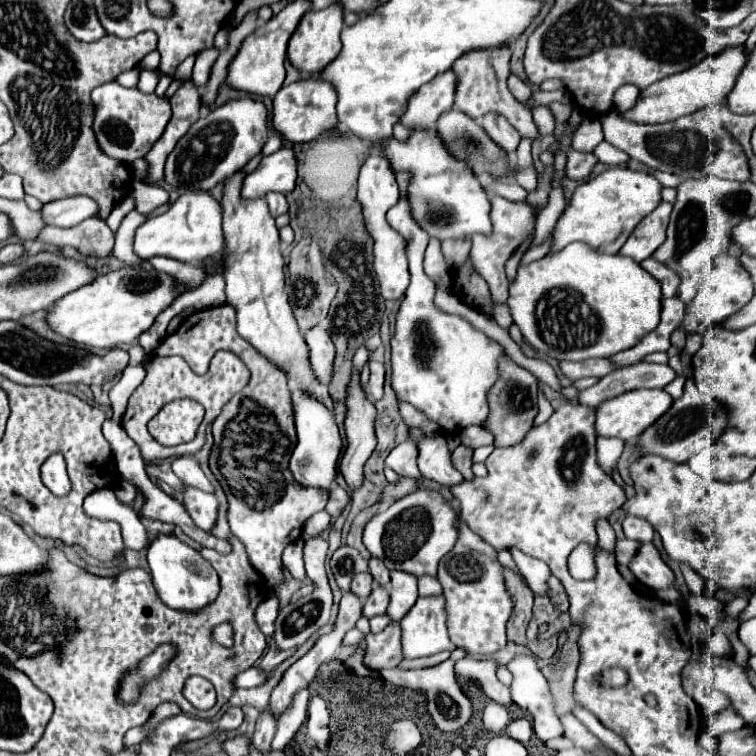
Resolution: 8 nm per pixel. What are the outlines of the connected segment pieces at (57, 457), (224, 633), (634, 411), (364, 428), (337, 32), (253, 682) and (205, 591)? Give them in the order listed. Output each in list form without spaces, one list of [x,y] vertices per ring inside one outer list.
[[[61,453],[52,454],[41,466],[41,480],[55,496],[67,496],[71,490],[66,463]]]
[[[223,622],[223,624],[215,626],[213,632],[211,632],[211,636],[213,636],[213,640],[217,644],[221,644],[225,648],[231,648],[233,646],[233,626],[229,622]]]
[[[631,390],[625,394],[619,394],[611,400],[605,400],[597,406],[595,410],[595,432],[597,436],[605,438],[619,438],[625,444],[631,444],[645,426],[651,426],[669,406],[671,406],[671,396],[665,390]]]
[[[353,372],[353,382],[349,384],[347,398],[347,418],[345,418],[345,434],[349,446],[341,460],[341,474],[349,482],[351,488],[361,486],[363,482],[363,464],[371,456],[377,440],[373,432],[375,406],[367,400],[363,388],[359,386],[359,374]]]
[[[333,2],[323,10],[307,10],[307,14],[303,14],[297,30],[289,40],[287,56],[291,64],[299,68],[301,74],[307,76],[313,76],[315,72],[323,70],[323,66],[327,66],[341,52],[341,30],[343,30],[343,8],[339,2]]]
[[[253,668],[253,670],[245,670],[237,676],[237,688],[253,688],[253,686],[261,686],[267,680],[267,672],[261,668]]]
[[[159,536],[147,548],[147,560],[151,566],[153,584],[161,602],[173,610],[197,610],[219,594],[219,576],[213,566],[191,546],[175,536]]]

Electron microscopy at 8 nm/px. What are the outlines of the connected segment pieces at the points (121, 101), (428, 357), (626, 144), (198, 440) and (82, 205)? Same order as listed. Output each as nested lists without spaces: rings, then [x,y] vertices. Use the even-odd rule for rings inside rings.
[[[117,82],[97,86],[91,92],[91,98],[95,104],[93,130],[101,150],[125,164],[133,164],[135,160],[143,158],[161,138],[171,118],[171,106],[167,98],[159,98],[157,94],[141,94],[137,88],[123,88]]]
[[[397,178],[397,182],[401,198],[399,204],[387,212],[387,222],[405,238],[411,284],[397,312],[395,334],[391,338],[391,386],[397,402],[409,402],[439,426],[437,434],[451,436],[471,424],[481,426],[487,420],[487,394],[499,378],[497,360],[505,350],[465,318],[447,314],[435,306],[435,286],[423,272],[423,252],[429,236],[413,222],[413,218],[409,218],[409,208],[405,204],[405,178]]]
[[[705,106],[695,114],[681,116],[663,124],[635,124],[621,118],[617,110],[611,110],[603,118],[605,140],[627,152],[633,160],[643,162],[651,170],[661,170],[675,174],[679,178],[703,178],[715,176],[725,180],[745,182],[751,178],[749,162],[739,146],[739,142],[731,136],[729,130],[719,120],[721,106]]]
[[[221,350],[221,352],[217,352],[217,354],[213,356],[209,370],[207,370],[207,374],[203,374],[203,376],[195,374],[195,372],[187,366],[187,362],[185,362],[181,356],[167,356],[167,358],[155,356],[155,358],[145,366],[145,370],[147,370],[147,376],[145,376],[145,380],[137,386],[137,390],[133,392],[133,396],[129,398],[127,410],[125,410],[123,420],[121,420],[121,424],[123,424],[125,432],[129,434],[129,438],[133,438],[133,442],[139,446],[145,464],[151,464],[151,462],[155,462],[155,460],[181,458],[181,456],[193,456],[193,454],[197,454],[197,452],[203,448],[203,444],[205,444],[205,426],[207,426],[209,422],[213,422],[213,420],[219,416],[221,408],[223,408],[237,392],[241,392],[241,390],[249,384],[249,378],[251,378],[247,366],[245,366],[233,352],[227,352],[227,350]],[[181,398],[193,398],[193,400],[197,400],[197,402],[205,408],[205,418],[203,418],[203,422],[201,422],[201,426],[199,426],[197,436],[195,436],[191,442],[185,442],[185,444],[179,444],[179,446],[173,447],[163,446],[163,450],[161,450],[161,444],[149,434],[147,422],[157,414],[159,402],[169,404],[169,402],[181,400]]]
[[[89,196],[61,198],[61,200],[43,204],[39,214],[47,226],[71,228],[71,226],[77,226],[79,222],[83,222],[85,218],[93,218],[97,214],[97,204]]]

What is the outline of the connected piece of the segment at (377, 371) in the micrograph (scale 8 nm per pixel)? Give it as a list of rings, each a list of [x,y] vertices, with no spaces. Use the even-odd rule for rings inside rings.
[[[377,360],[369,362],[369,370],[371,370],[371,378],[369,378],[369,394],[371,398],[377,402],[383,396],[383,382],[385,382],[385,366]]]

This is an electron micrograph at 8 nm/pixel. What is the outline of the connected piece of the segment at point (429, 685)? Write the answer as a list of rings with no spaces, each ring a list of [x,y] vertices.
[[[445,660],[437,666],[431,668],[421,668],[421,670],[379,670],[379,674],[393,682],[399,688],[411,688],[411,690],[421,690],[427,696],[427,710],[429,716],[433,718],[435,726],[443,732],[443,734],[455,734],[459,732],[471,718],[473,710],[471,710],[471,700],[465,696],[465,692],[459,688],[455,674],[453,674],[453,660]]]

